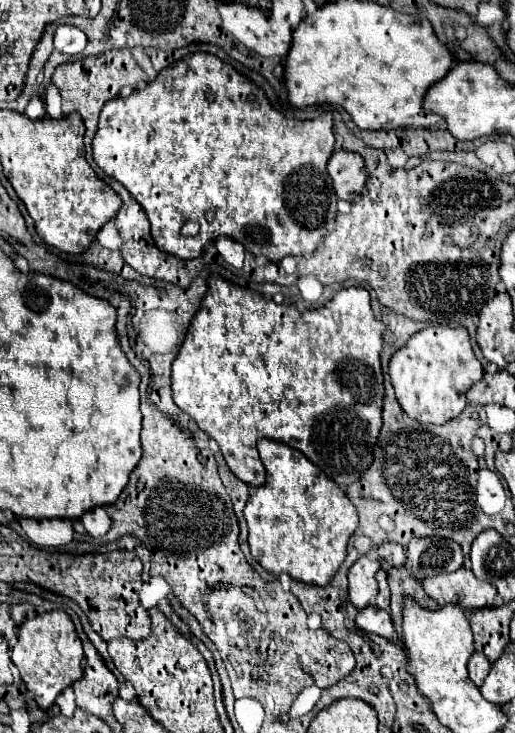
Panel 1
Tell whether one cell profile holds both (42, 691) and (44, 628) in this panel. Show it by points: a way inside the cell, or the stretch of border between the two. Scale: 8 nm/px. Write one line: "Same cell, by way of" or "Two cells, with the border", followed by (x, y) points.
Same cell, by way of (29, 669)

